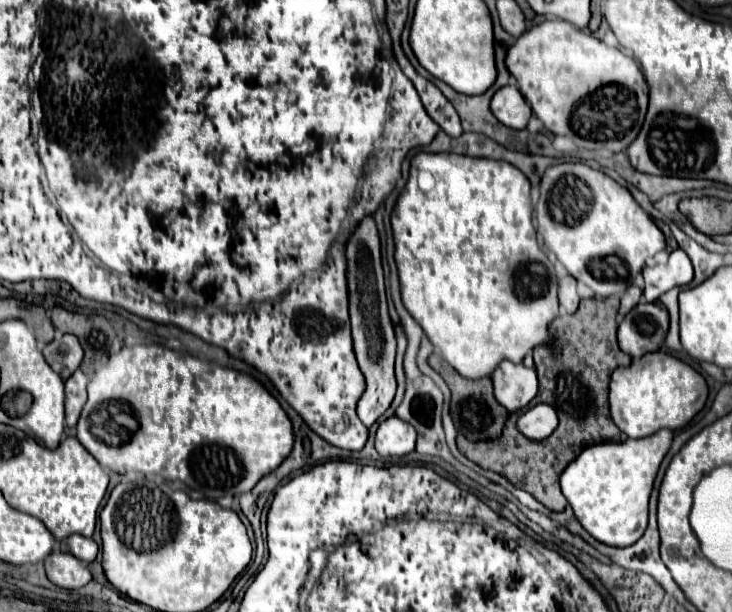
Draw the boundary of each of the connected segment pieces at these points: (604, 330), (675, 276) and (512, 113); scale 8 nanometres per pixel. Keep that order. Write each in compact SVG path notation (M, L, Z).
M615 297L583 299L577 313L561 315L553 321L549 331L555 339L555 353L545 347L537 347L533 351L539 379L539 393L533 399L533 405L547 403L559 415L557 429L545 441L535 443L533 439L523 437L523 433L517 429L517 419L521 417L521 411L517 411L509 415L499 439L471 443L469 439L459 435L459 451L483 469L507 475L507 479L515 487L529 491L545 507L553 511L563 511L567 507L567 501L559 487L559 475L565 465L577 459L577 455L589 445L623 439L621 431L611 419L607 397L613 369L631 363L631 357L623 353L617 345L617 309L619 301Z
M675 249L669 255L669 261L665 265L653 265L643 269L645 277L645 289L643 295L649 303L657 301L663 293L677 285L687 285L693 279L693 265L691 259L683 249Z
M503 87L493 95L491 101L493 115L507 127L513 129L525 129L531 117L531 107L525 101L525 97L519 93L517 87Z

